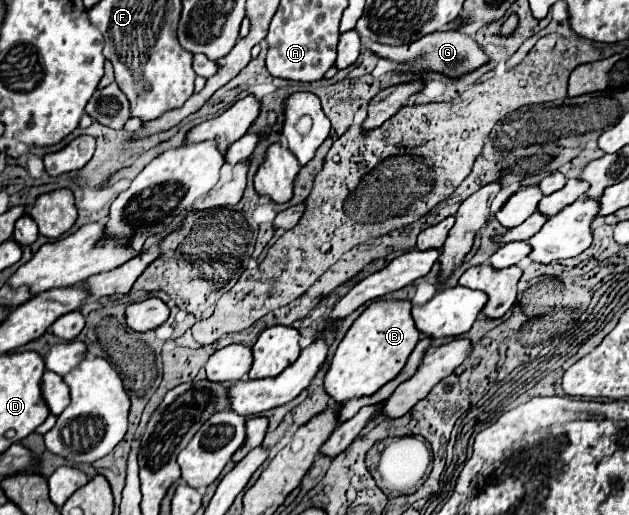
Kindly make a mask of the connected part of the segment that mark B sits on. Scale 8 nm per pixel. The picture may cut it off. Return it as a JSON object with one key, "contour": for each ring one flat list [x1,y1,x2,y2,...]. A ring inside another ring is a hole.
{"contour":[[373,301,349,327,345,337,341,339,331,365,325,373,325,393,337,401,345,403,355,397,367,397,379,391,385,383,395,379,407,357,415,349,419,341,417,327,411,317,409,301]]}

